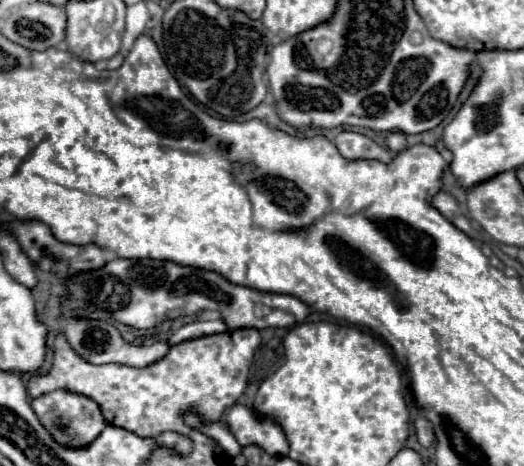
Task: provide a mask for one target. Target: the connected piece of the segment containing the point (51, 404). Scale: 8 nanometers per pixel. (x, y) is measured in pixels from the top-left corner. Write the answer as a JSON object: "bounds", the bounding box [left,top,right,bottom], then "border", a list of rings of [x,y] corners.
{"bounds":[31,391,107,447],"border":[[[51,391],[43,397],[33,399],[31,407],[37,413],[37,417],[41,419],[41,423],[55,437],[55,441],[59,441],[61,445],[71,445],[71,447],[89,445],[107,427],[99,405],[95,401],[91,401],[89,397],[83,397],[83,395],[77,395],[71,391]]]}

